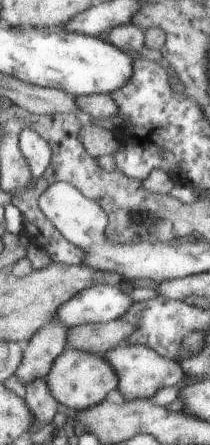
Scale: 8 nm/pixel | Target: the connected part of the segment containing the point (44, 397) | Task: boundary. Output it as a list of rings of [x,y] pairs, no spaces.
[[[39,379],[27,387],[27,402],[35,413],[34,427],[43,428],[56,419],[58,411],[63,409],[62,404],[52,395],[47,380]]]

